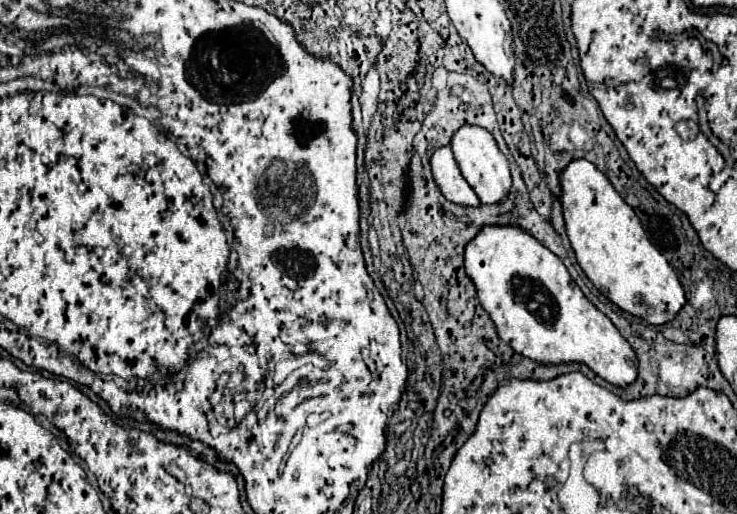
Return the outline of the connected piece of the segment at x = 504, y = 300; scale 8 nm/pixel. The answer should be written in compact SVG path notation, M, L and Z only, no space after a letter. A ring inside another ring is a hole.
M484 225L464 251L464 265L468 277L474 281L478 299L496 325L496 331L504 343L516 353L530 357L538 363L586 363L596 375L612 385L630 385L638 375L638 361L630 343L620 335L614 323L600 313L572 281L568 269L552 251L548 251L538 239L528 235L518 225Z

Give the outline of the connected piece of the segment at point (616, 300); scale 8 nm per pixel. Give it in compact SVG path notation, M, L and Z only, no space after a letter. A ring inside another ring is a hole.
M574 159L560 171L562 213L576 261L594 283L622 311L662 325L686 303L678 275L666 257L650 243L634 209L618 195L608 177L588 159Z

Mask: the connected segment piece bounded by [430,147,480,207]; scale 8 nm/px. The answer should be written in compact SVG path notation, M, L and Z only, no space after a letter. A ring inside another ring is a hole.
M438 147L434 151L430 163L432 163L434 181L448 201L458 203L458 205L466 205L466 207L480 205L478 195L472 191L468 181L462 177L460 167L458 167L450 147Z

